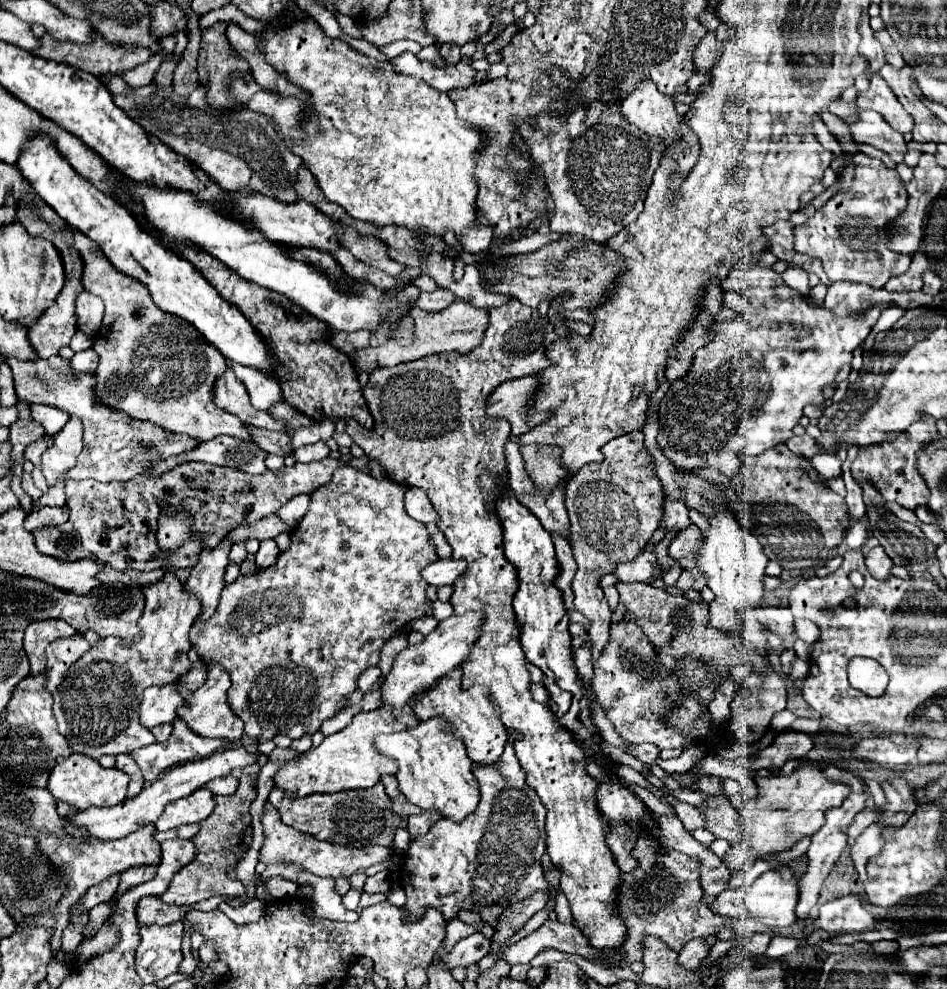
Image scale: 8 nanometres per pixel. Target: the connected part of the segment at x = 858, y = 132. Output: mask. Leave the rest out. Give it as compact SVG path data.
M858 111L858 115L860 121L850 129L852 139L856 143L866 143L876 147L888 153L896 163L900 163L906 153L906 141L902 133L894 131L876 111Z

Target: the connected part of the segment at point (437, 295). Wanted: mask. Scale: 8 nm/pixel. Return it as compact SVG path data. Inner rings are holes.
M436 289L434 293L420 293L418 299L418 307L424 311L442 311L444 307L448 307L454 301L452 291L448 289Z

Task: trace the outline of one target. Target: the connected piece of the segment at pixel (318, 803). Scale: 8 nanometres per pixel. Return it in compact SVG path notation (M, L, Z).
M382 783L370 789L354 789L334 795L308 795L306 799L286 799L280 789L272 789L268 801L278 809L280 819L286 825L314 835L316 839L348 847L392 847L394 833L400 825L400 815L392 811L392 801Z

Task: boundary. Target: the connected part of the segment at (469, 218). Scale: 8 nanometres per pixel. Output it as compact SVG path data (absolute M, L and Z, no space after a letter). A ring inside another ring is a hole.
M312 19L292 23L288 29L268 29L264 31L264 37L258 45L272 67L286 73L294 85L306 89L312 95L314 111L320 117L322 129L316 137L302 133L298 125L302 101L296 97L278 97L260 89L250 73L234 75L230 89L232 97L244 103L248 109L264 113L276 121L284 143L290 147L290 151L302 157L312 175L318 177L318 187L328 201L344 207L350 217L372 223L378 229L386 225L398 225L420 233L422 251L446 249L446 231L452 231L462 249L468 253L482 253L490 249L494 237L486 225L478 225L478 185L474 179L476 155L482 153L486 135L478 127L472 127L464 119L456 117L454 101L446 93L428 87L422 79L404 75L388 61L382 63L354 51L342 39L330 39Z

